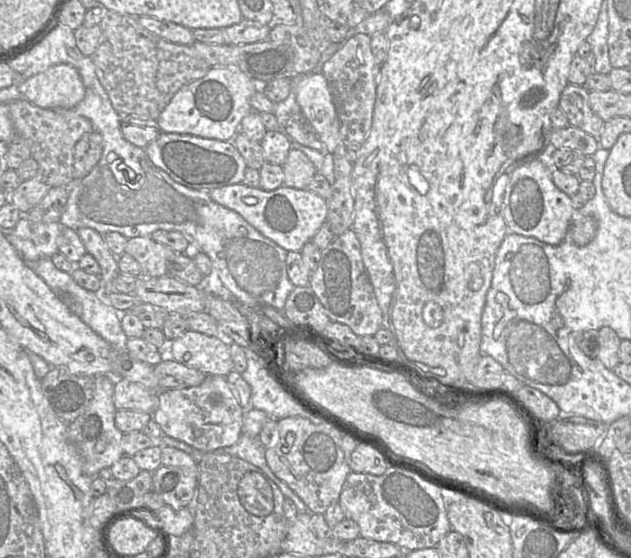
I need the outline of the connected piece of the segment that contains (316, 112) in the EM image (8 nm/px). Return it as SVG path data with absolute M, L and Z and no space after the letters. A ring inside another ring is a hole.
M310 72L293 78L293 89L301 113L324 144L325 152L334 153L341 144L340 122L322 72Z

